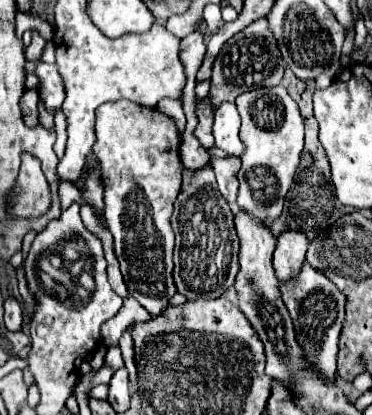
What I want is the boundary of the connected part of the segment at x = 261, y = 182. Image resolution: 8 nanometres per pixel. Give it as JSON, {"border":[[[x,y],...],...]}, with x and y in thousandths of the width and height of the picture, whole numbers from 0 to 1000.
{"border":[[[761,207],[659,222],[637,231],[632,251],[653,289],[648,342],[659,347],[648,371],[648,410],[637,419],[648,443],[637,492],[712,540],[712,530],[739,530],[755,516],[766,467],[804,400],[804,376],[815,361],[815,284],[793,241]]]}

